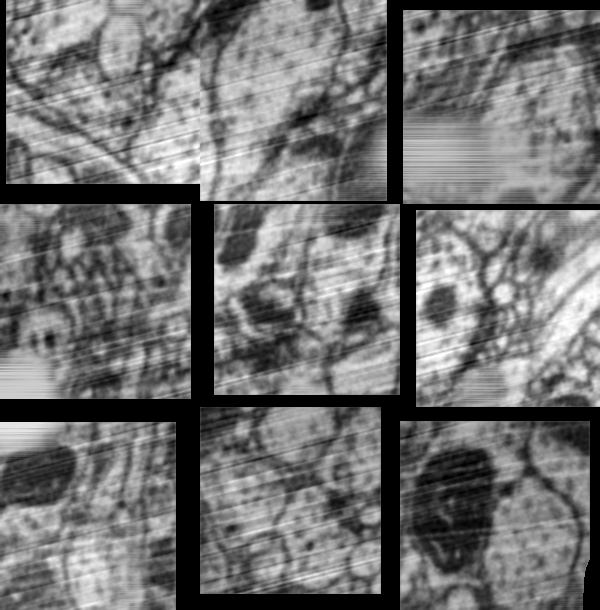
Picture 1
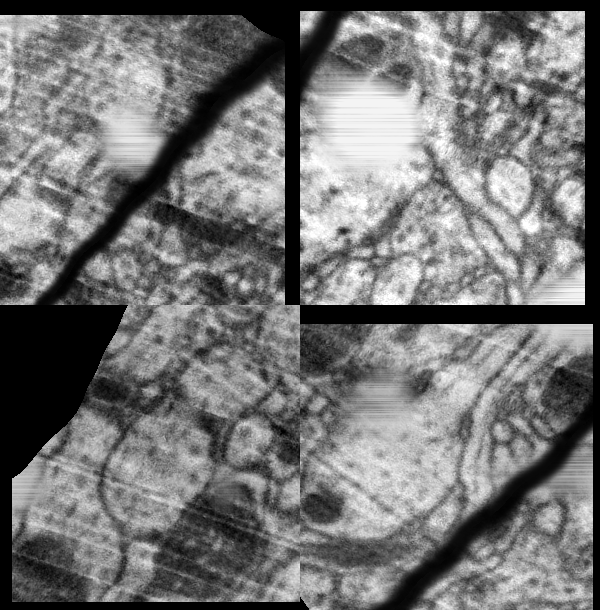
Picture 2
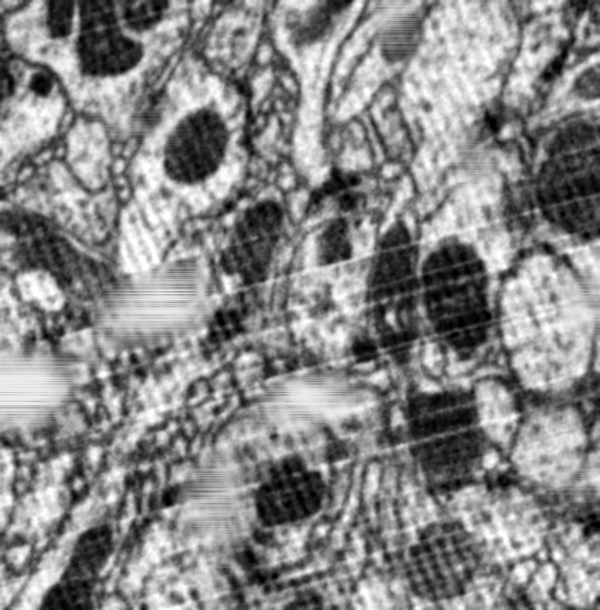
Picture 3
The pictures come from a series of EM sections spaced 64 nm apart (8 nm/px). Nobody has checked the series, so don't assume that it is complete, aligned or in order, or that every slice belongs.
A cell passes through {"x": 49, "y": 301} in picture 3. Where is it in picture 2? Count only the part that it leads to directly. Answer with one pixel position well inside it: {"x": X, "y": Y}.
{"x": 510, "y": 185}

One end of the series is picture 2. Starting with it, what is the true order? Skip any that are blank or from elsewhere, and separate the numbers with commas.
2, 1, 3

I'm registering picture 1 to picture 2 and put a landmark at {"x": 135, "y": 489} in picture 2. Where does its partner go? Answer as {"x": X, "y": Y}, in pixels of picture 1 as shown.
{"x": 542, "y": 526}

